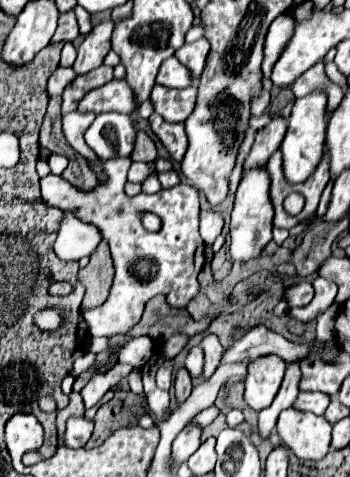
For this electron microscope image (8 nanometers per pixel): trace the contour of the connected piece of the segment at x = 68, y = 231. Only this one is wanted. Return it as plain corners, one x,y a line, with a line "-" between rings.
64,212
54,252
60,260
80,260
84,256
90,256
100,240
100,232
94,226
80,222
72,212

